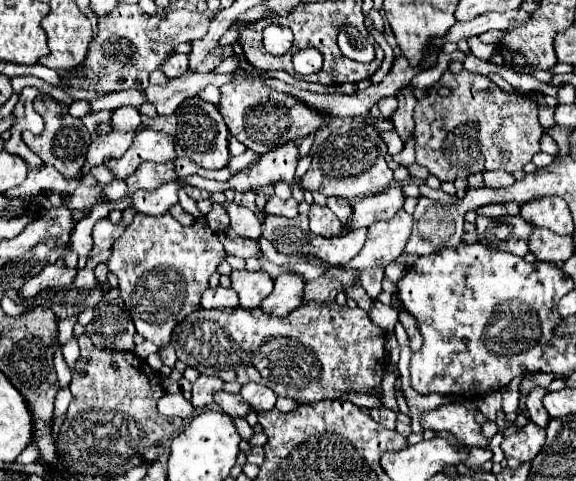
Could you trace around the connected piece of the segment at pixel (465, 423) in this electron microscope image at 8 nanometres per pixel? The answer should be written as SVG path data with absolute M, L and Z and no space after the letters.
M447 404L433 412L423 414L421 426L431 430L451 432L459 442L465 442L465 446L489 448L489 440L483 436L481 424L475 420L477 412L479 412L477 404L475 404L475 412L465 404Z

